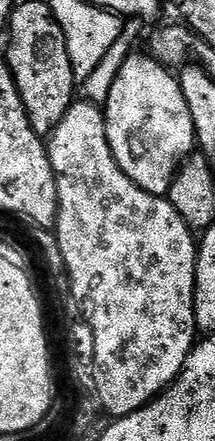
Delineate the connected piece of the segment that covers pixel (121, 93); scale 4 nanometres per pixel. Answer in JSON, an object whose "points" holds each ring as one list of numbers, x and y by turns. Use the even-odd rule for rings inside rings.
{"points":[[151,55,128,56,102,111,108,145,118,166,151,196,167,197,172,179,197,147,194,118,182,98,179,79]]}

